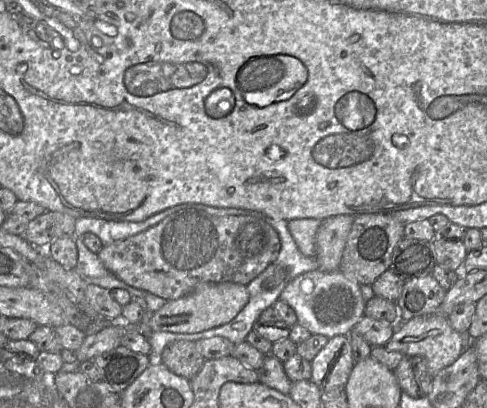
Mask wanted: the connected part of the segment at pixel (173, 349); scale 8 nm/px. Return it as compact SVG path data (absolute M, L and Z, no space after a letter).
M179 340L168 344L159 360L173 373L191 380L202 368L205 358L194 341Z

